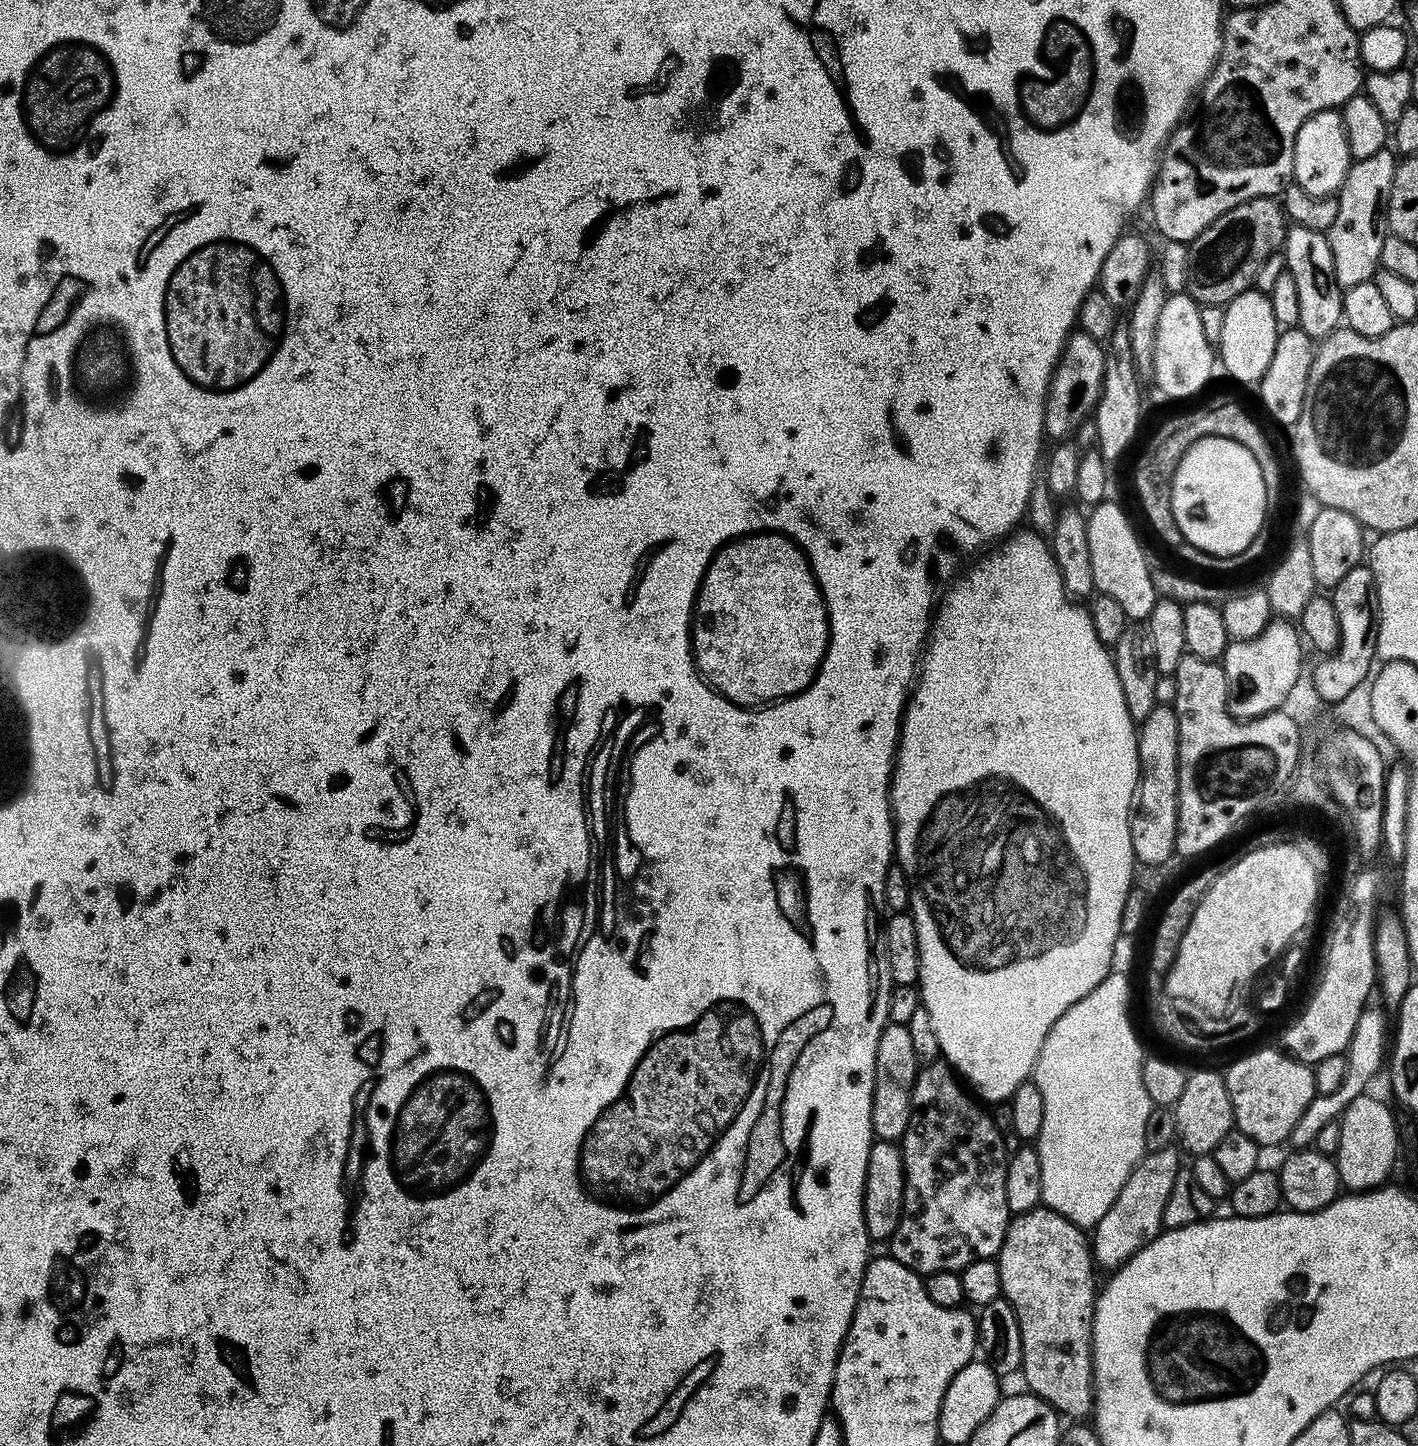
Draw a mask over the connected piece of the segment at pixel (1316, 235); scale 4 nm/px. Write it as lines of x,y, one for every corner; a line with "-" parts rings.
1289,227
1284,234
1284,263
1286,265
1287,275
1294,278
1294,283
1298,285
1298,318
1300,319
1298,327
1313,338
1323,338
1341,327
1344,319
1342,302
1344,293
1336,284
1336,275
1334,274
1334,254
1330,254
1327,235
1318,230
1306,230
1305,228

